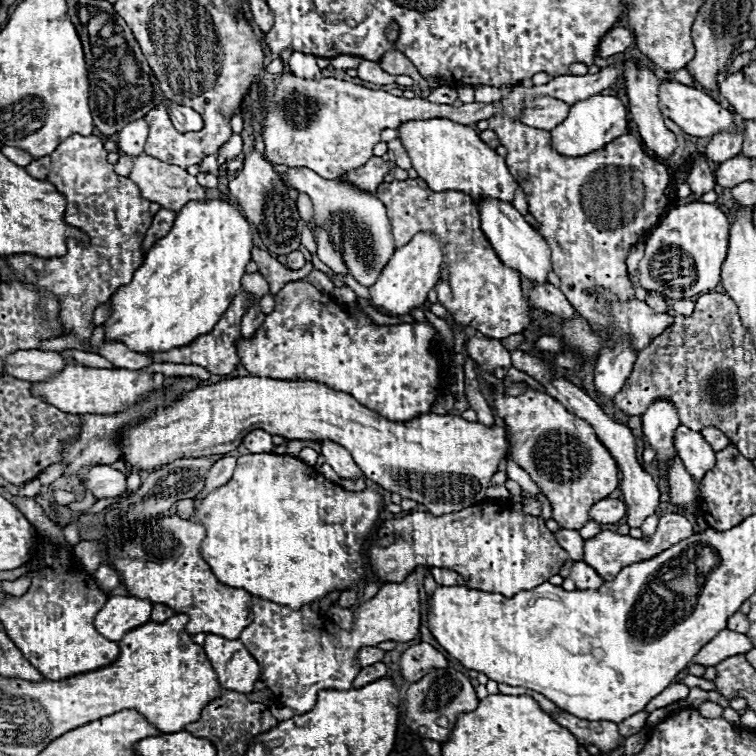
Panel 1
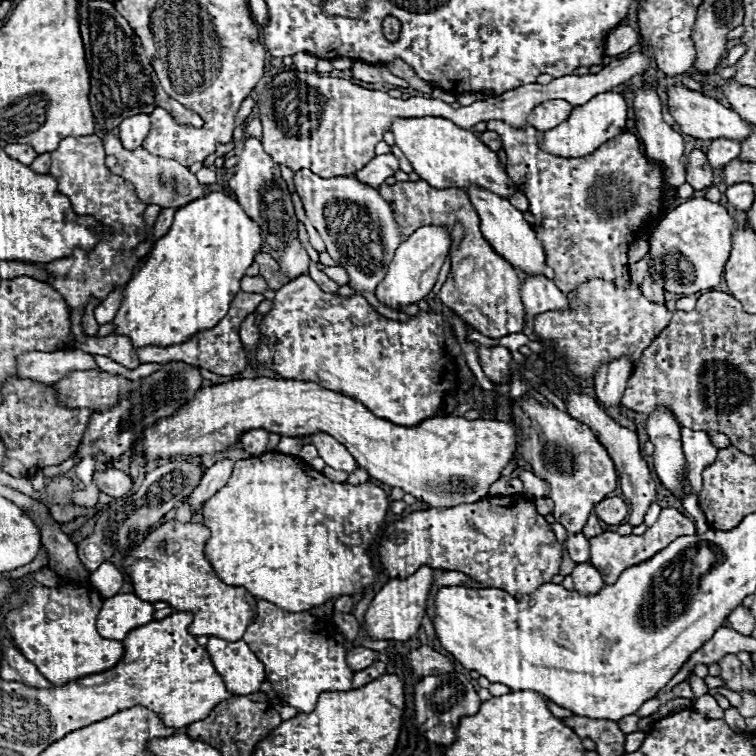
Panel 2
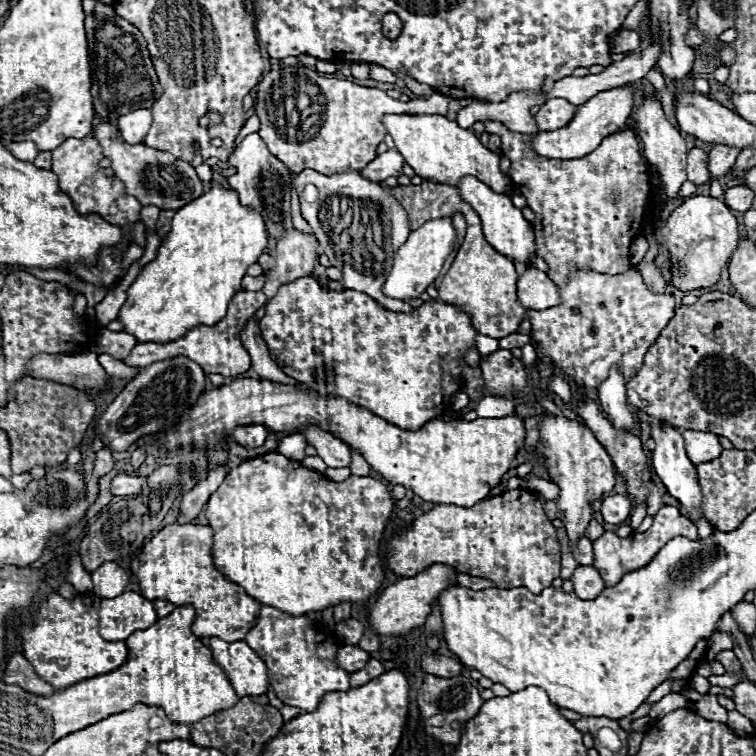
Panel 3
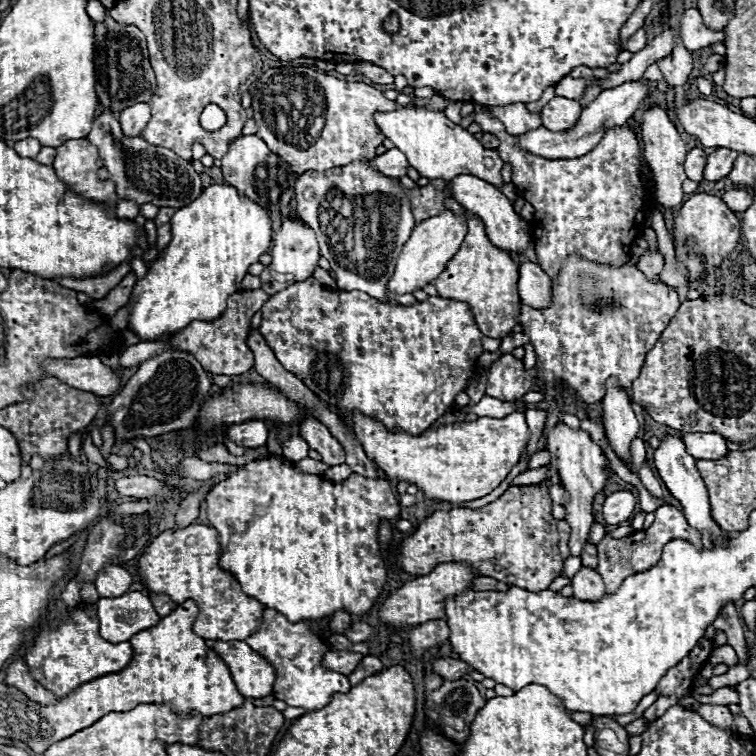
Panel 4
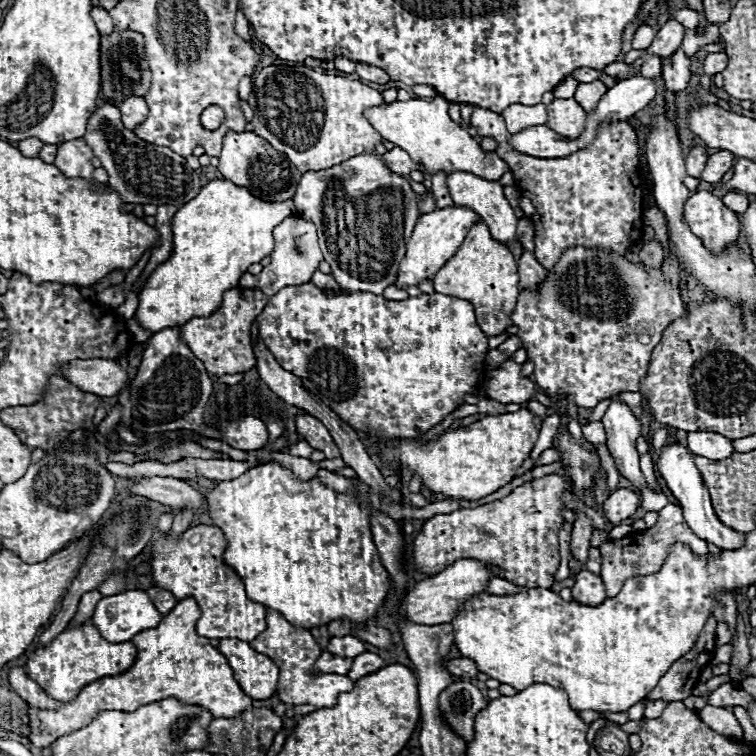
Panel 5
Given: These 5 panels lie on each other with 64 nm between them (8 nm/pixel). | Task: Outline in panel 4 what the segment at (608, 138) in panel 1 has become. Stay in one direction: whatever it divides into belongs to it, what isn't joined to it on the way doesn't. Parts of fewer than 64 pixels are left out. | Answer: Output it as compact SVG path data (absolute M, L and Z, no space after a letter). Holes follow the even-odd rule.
M624 82L624 84L616 86L616 88L602 90L596 100L592 100L588 106L582 108L582 114L580 114L574 128L564 130L564 132L550 132L546 128L538 128L538 130L522 134L520 136L520 146L524 150L528 150L528 152L532 152L536 156L548 158L548 160L580 158L580 156L588 154L590 150L594 150L596 144L602 140L602 136L608 130L626 124L626 120L636 112L638 104L642 100L646 100L646 96L648 96L648 88L644 84L640 84L640 82Z

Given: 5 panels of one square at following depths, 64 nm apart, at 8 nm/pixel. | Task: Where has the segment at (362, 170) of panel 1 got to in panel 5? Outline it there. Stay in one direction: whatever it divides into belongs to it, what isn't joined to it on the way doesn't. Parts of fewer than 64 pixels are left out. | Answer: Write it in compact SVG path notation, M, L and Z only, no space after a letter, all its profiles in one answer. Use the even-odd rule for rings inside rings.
M396 146L382 156L382 162L388 166L392 174L398 174L398 176L408 176L412 170L422 170L420 164L414 164L410 156L402 152L402 148L396 148Z

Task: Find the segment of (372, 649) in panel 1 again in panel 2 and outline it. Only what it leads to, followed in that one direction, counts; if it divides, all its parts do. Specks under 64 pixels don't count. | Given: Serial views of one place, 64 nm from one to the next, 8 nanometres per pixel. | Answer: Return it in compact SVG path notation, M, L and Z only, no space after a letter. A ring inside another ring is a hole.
M358 646L358 648L352 648L348 652L348 664L352 670L362 670L362 668L368 668L370 664L374 664L378 660L378 652L376 650L370 650L370 648L364 648L364 646Z

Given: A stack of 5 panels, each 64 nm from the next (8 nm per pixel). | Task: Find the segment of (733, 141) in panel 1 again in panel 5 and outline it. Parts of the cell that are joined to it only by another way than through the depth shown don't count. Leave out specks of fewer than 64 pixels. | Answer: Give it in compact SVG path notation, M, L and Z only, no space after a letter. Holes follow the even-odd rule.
M726 150L710 154L708 162L706 162L706 168L702 172L702 180L710 182L710 184L718 184L722 180L722 176L732 168L734 158L736 156L732 152L726 152Z

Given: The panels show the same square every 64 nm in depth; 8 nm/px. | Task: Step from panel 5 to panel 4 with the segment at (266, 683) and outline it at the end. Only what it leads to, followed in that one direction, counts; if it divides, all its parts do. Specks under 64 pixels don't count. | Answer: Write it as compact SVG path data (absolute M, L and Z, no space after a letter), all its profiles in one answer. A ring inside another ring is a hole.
M214 640L212 650L230 668L234 684L244 698L264 698L272 694L274 668L246 642Z

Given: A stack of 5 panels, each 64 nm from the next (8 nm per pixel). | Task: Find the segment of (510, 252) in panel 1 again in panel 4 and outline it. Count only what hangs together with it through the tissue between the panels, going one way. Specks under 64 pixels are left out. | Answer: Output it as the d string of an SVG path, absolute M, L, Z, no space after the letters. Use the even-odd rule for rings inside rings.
M460 174L452 180L450 184L452 192L454 192L454 198L466 208L470 210L472 214L478 214L478 218L484 222L486 226L486 236L488 240L504 250L504 252L516 252L516 254L524 254L524 250L528 248L528 244L532 242L530 234L528 234L528 222L514 212L514 206L512 202L498 190L494 188L492 184L486 184L484 180L472 176L472 174Z

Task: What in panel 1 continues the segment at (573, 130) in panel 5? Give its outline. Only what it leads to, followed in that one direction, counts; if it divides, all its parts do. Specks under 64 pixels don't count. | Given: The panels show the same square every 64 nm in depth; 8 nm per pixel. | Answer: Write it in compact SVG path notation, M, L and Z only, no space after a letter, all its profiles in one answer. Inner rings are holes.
M536 96L520 114L520 122L542 130L552 130L566 120L568 108L570 106L566 102L552 96Z

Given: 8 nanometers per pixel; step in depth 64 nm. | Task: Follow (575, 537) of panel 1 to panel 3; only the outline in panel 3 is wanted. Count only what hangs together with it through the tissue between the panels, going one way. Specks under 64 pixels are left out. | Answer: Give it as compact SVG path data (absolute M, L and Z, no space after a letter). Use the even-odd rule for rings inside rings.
M578 538L576 546L572 548L572 554L574 558L578 560L578 564L592 564L594 562L594 556L592 556L592 542L588 538Z

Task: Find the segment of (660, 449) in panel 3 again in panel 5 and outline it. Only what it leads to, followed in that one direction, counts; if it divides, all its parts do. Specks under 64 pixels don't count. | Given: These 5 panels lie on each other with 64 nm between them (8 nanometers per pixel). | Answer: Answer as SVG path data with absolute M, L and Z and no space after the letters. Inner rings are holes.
M668 444L662 448L660 456L658 456L658 470L662 474L662 478L666 480L668 488L672 490L672 494L678 498L682 510L684 510L684 518L688 522L688 526L692 528L694 534L698 534L702 540L718 546L720 550L734 550L738 546L742 546L742 534L734 532L732 528L726 528L714 514L712 506L710 506L710 494L704 486L704 480L698 472L698 468L694 466L692 454L688 452L688 448L684 448L682 444Z

